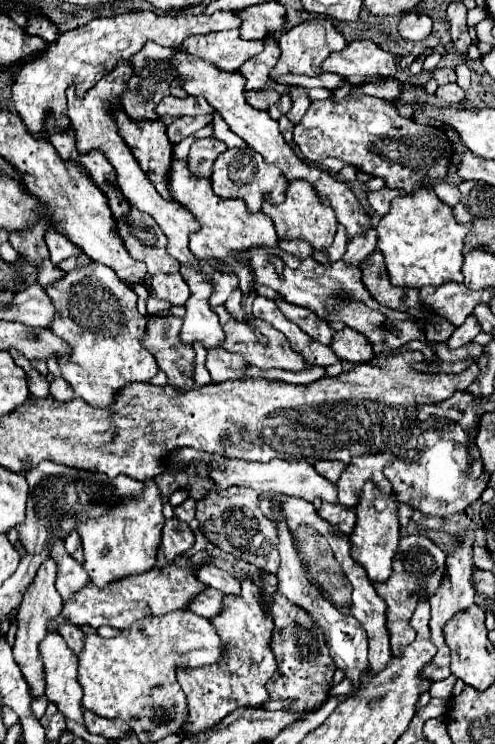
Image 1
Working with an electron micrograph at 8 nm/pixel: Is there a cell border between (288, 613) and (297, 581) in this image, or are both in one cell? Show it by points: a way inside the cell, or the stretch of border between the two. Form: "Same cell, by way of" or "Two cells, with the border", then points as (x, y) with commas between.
Two cells, with the border (278, 591), (283, 596), (286, 596), (287, 600), (303, 607), (304, 611), (309, 612), (312, 619), (321, 627), (336, 668)

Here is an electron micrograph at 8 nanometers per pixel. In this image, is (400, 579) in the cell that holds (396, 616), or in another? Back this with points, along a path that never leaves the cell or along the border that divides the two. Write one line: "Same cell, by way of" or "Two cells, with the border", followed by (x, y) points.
Same cell, by way of (397, 598)

